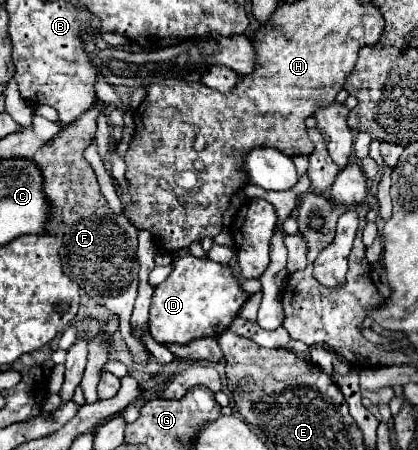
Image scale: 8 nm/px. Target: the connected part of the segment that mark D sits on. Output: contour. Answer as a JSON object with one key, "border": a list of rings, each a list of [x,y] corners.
{"border":[[[181,249],[173,253],[173,271],[171,275],[155,287],[149,311],[149,331],[151,337],[161,343],[189,343],[197,337],[217,337],[221,335],[231,321],[239,315],[239,309],[249,299],[241,291],[241,283],[231,265],[215,263],[211,259],[199,259]]]}

